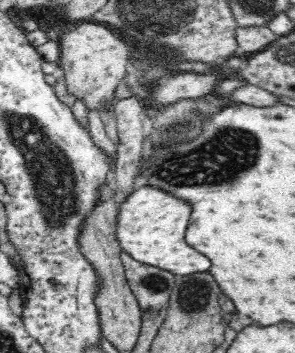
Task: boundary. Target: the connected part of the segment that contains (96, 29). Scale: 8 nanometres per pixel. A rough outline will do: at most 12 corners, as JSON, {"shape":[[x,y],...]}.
{"shape":[[106,25],[59,40],[68,94],[115,112],[132,49]]}

